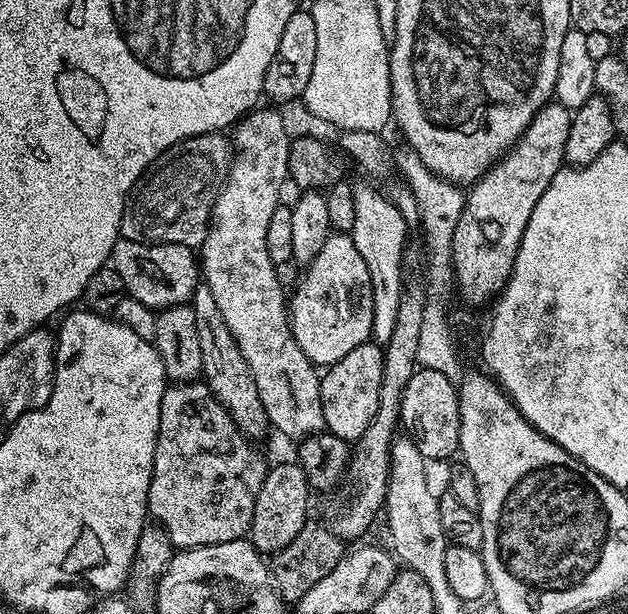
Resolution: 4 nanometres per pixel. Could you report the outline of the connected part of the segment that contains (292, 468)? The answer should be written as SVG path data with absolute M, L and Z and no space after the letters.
M282 462L279 466L271 465L256 496L248 540L263 556L273 556L288 548L288 544L296 540L300 528L304 528L308 521L306 513L310 510L312 483L301 466L290 462Z

